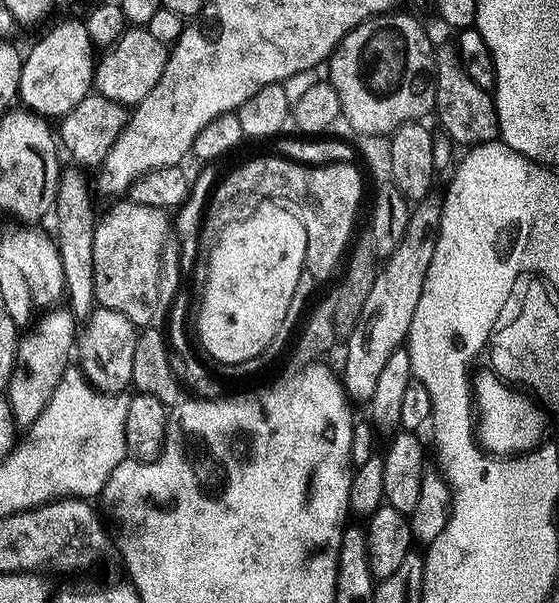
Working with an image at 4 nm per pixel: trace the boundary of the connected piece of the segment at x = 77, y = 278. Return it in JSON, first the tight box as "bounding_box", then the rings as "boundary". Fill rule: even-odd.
{"bounding_box":[54,174,96,322],"boundary":[[[76,174],[63,175],[59,181],[54,217],[58,220],[55,232],[56,244],[64,268],[66,300],[70,302],[71,315],[82,322],[87,321],[96,308],[94,227],[96,217],[90,206],[90,194],[85,182]]]}

